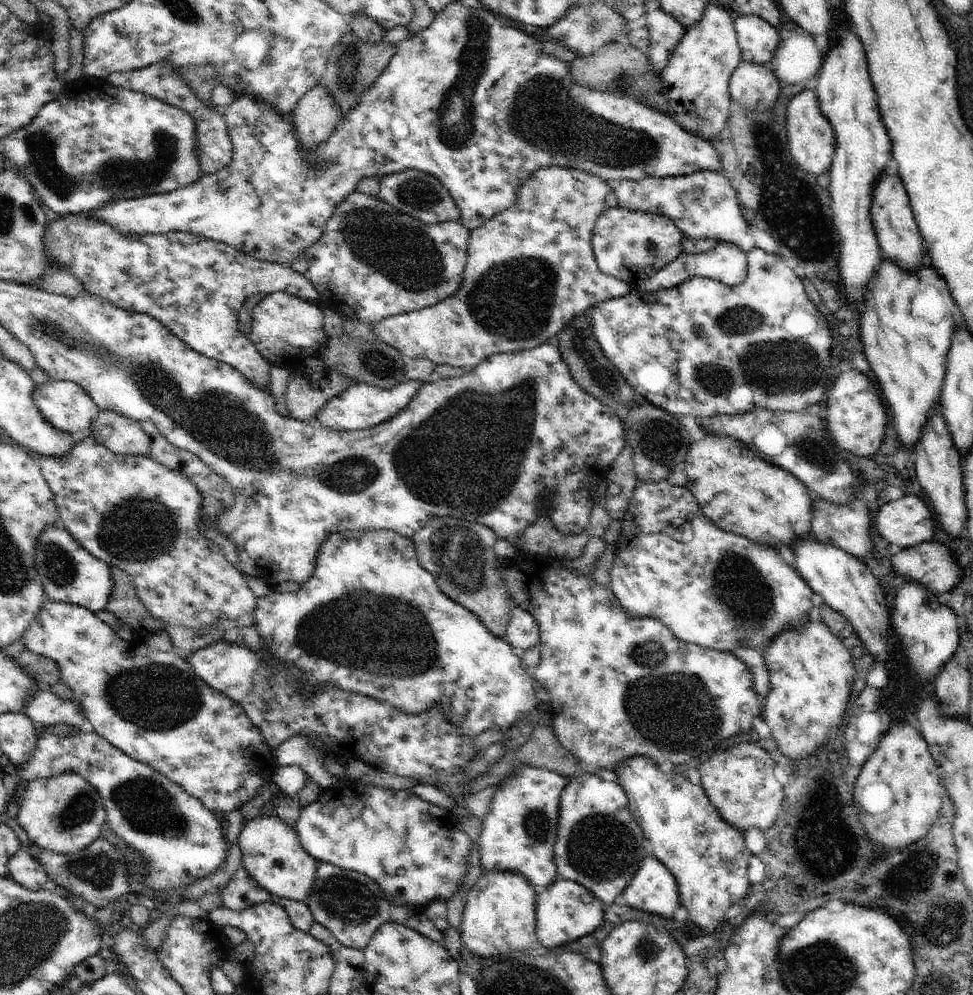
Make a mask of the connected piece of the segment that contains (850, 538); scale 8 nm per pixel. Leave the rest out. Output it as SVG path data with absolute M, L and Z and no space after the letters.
M813 495L814 510L812 510L812 528L811 533L818 542L828 542L834 544L836 548L842 548L846 554L852 554L854 558L867 563L874 554L874 542L870 540L870 514L866 503L861 499L860 495L852 498L846 506L836 506L828 500L822 500L818 496Z

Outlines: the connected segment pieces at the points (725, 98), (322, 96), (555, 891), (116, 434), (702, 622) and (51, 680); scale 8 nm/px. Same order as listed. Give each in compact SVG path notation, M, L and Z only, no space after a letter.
M710 2L706 6L702 18L694 26L686 29L680 44L676 46L674 54L668 60L668 66L661 70L662 90L668 96L670 110L674 110L674 114L671 116L673 120L684 130L688 130L688 132L692 132L692 134L696 134L704 140L712 141L714 136L725 132L732 118L728 109L732 98L730 92L728 92L730 78L732 78L732 72L740 66L742 61L742 50L732 16L721 6Z
M324 84L311 88L296 104L294 130L300 150L310 152L324 144L340 122L340 106Z
M558 878L554 884L537 895L535 908L537 942L545 948L553 949L578 942L590 936L604 924L603 902L585 886L574 881Z
M99 411L87 429L98 444L119 455L150 456L150 436L139 422L130 420L114 411Z
M660 480L660 482L640 481L640 486L635 486L632 498L630 498L630 504L628 504L628 508L623 514L621 535L616 542L616 548L610 570L611 581L609 584L612 594L616 596L620 606L622 606L622 610L630 618L646 618L648 616L648 618L660 620L682 642L694 643L718 652L733 653L736 648L751 648L763 651L782 630L804 628L808 624L808 620L810 620L810 612L814 606L812 603L814 592L808 586L808 583L796 574L794 568L784 562L780 551L776 550L776 548L770 548L770 546L764 546L764 544L750 542L744 536L724 532L718 526L714 526L714 522L702 514L698 501L686 487L678 488L678 486L672 486L672 484L668 484L667 480Z
M25 650L20 656L16 657L16 664L22 666L24 670L28 670L28 674L38 680L42 689L47 690L60 681L58 664L50 658L46 658L46 656Z

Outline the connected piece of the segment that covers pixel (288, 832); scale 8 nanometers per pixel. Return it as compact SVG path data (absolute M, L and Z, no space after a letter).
M260 816L243 824L238 844L243 856L243 866L256 882L273 894L294 902L306 902L316 882L319 861L302 848L298 833L277 816Z

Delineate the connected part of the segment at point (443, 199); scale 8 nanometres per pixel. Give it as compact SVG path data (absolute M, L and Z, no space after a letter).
M416 169L393 172L379 179L379 199L390 204L401 213L407 214L416 220L426 224L440 224L460 220L460 208L456 206L454 198L450 196L450 190L444 188L444 184L432 176Z

